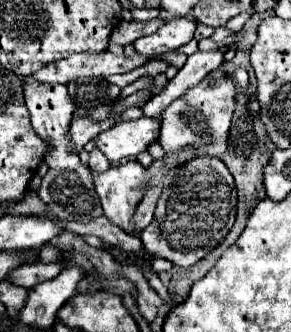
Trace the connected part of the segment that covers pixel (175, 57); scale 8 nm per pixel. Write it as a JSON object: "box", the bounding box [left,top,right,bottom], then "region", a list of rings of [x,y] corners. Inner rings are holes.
{"box":[159,50,187,70],"region":[[[171,50],[171,52],[161,54],[161,58],[159,58],[159,60],[165,60],[169,66],[173,66],[173,68],[181,70],[181,68],[183,68],[183,64],[185,64],[185,60],[187,60],[187,56],[185,56],[185,54],[181,54],[181,52],[177,52],[177,50]]]}

